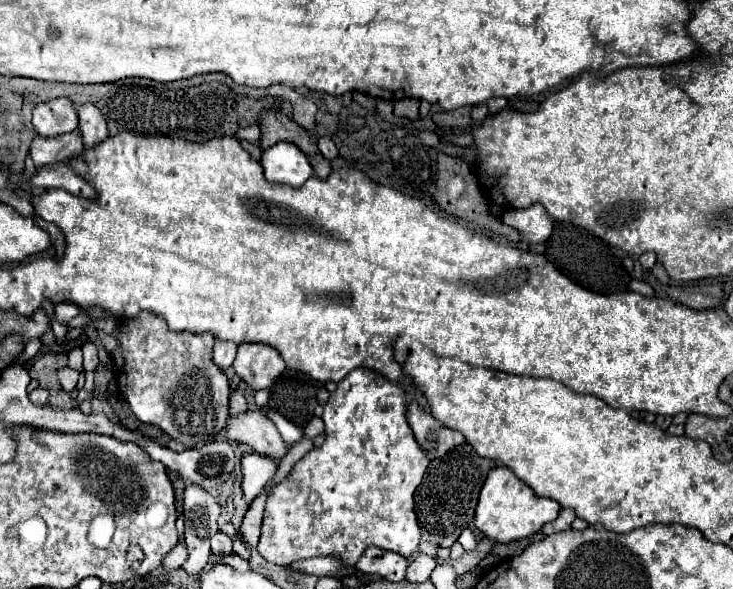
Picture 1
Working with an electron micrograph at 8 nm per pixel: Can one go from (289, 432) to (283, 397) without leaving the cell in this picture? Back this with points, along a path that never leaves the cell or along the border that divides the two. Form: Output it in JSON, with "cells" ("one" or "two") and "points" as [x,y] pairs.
{"cells":"two","points":[[270,408],[286,417],[299,429],[304,430]]}

